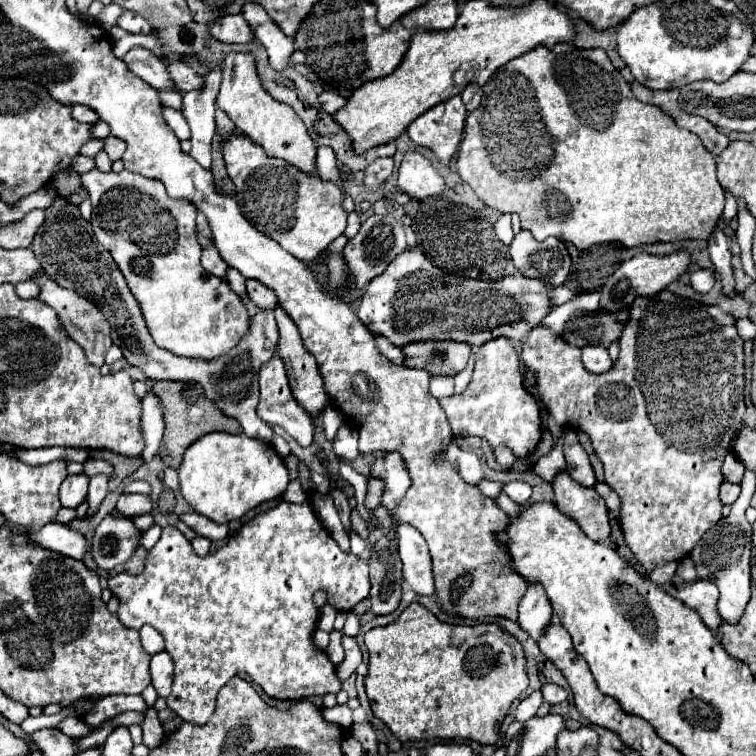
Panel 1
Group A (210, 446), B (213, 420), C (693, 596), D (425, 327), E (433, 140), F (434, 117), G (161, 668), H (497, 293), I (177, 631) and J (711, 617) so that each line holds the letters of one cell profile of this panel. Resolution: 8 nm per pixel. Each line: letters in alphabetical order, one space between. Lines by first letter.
A
B
C J
D H
E F
G
I

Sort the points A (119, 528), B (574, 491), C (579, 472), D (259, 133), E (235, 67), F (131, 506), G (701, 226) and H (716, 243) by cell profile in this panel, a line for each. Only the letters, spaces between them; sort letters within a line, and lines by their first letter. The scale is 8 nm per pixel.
A
B
C
D E
F
G
H

